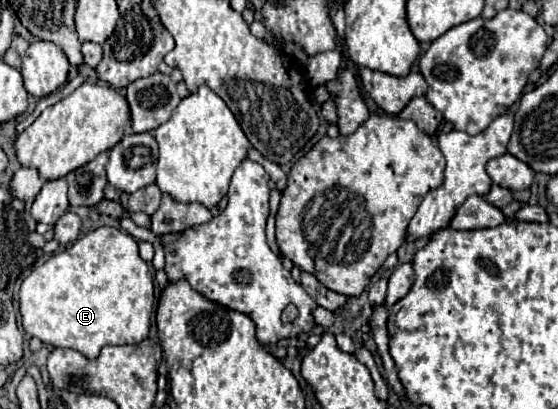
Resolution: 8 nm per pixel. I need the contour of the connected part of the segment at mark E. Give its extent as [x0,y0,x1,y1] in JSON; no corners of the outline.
[19,227,153,359]

